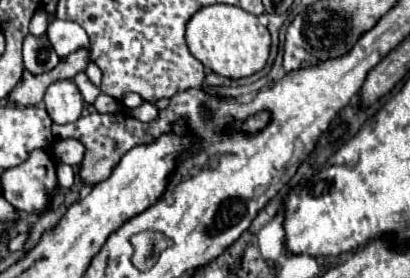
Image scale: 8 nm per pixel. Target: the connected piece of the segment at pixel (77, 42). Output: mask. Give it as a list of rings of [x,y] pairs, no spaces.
[[[57,19],[49,21],[47,35],[59,57],[67,57],[77,49],[89,47],[89,37],[85,29],[73,21],[57,21]]]

